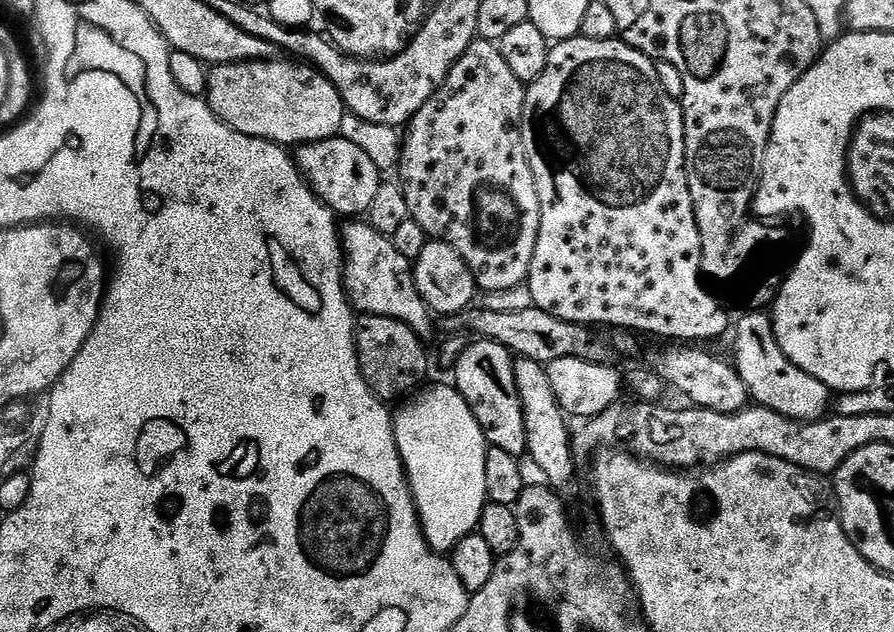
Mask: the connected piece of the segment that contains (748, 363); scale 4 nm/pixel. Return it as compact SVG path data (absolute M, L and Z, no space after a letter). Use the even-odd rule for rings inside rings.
M747 311L740 317L741 320L737 324L735 321L734 324L734 332L736 328L736 357L734 357L734 363L742 382L746 382L749 397L759 407L774 410L791 420L822 420L829 415L830 405L834 400L832 389L822 382L818 382L818 378L806 374L806 370L794 366L794 362L790 362L790 358L786 358L786 354L782 354L782 347L778 346L776 335L770 333L768 321L764 320L764 317L753 317Z

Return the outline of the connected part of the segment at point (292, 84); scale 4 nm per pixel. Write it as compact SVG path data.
M277 58L215 65L209 71L212 73L208 76L206 93L212 113L235 132L281 146L313 144L341 135L346 109L338 90L334 90L331 82L315 67L288 60Z

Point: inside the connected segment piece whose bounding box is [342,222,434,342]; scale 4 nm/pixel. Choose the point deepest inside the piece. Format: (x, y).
(379, 281)

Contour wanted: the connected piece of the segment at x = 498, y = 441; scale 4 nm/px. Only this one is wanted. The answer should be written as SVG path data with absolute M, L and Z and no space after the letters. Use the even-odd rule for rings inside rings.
M479 338L473 339L465 347L454 367L454 387L466 398L474 418L478 418L478 426L482 426L482 434L488 439L489 445L498 450L506 450L506 454L517 458L525 455L528 439L526 438L526 426L524 425L524 411L518 394L518 382L514 378L514 366L516 360L512 351L498 342L490 342Z

